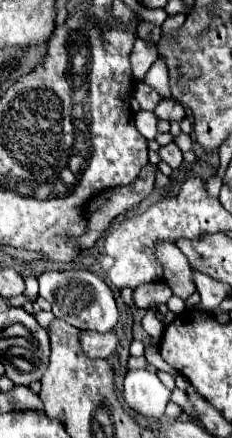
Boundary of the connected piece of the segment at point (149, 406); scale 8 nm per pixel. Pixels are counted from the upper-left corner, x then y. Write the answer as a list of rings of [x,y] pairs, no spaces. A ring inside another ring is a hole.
[[[146,369],[128,371],[124,379],[124,399],[134,411],[150,419],[160,419],[170,401],[170,389],[160,383],[156,373]]]

